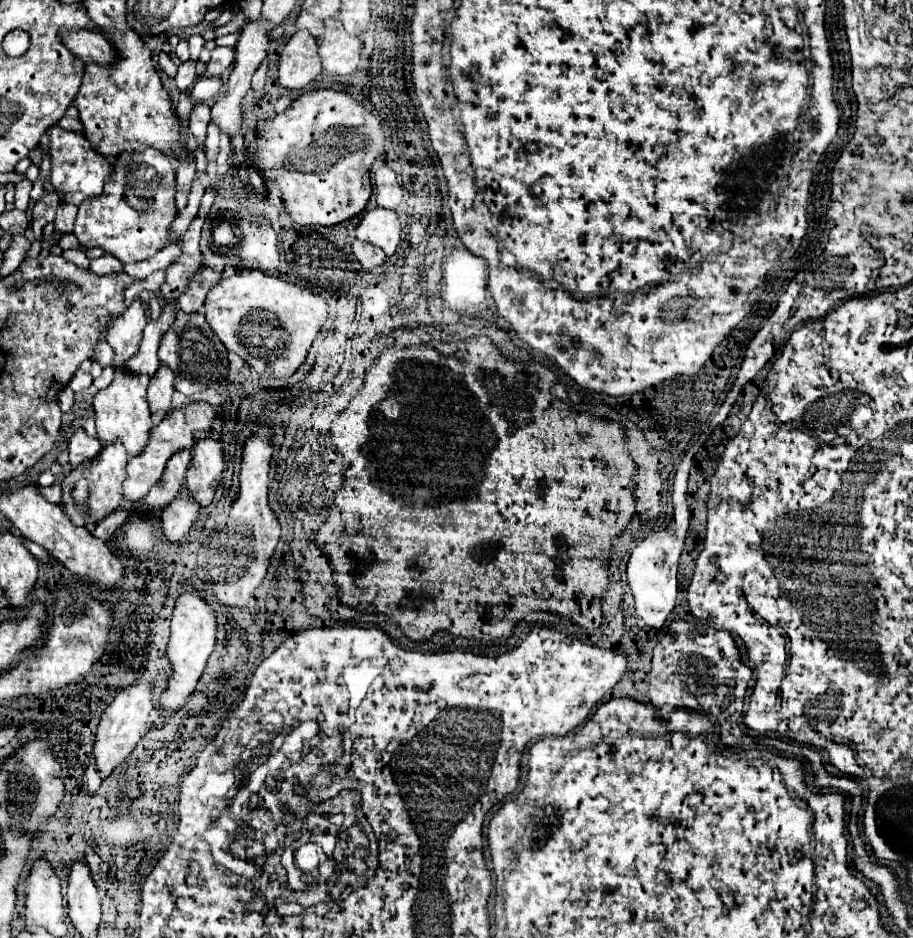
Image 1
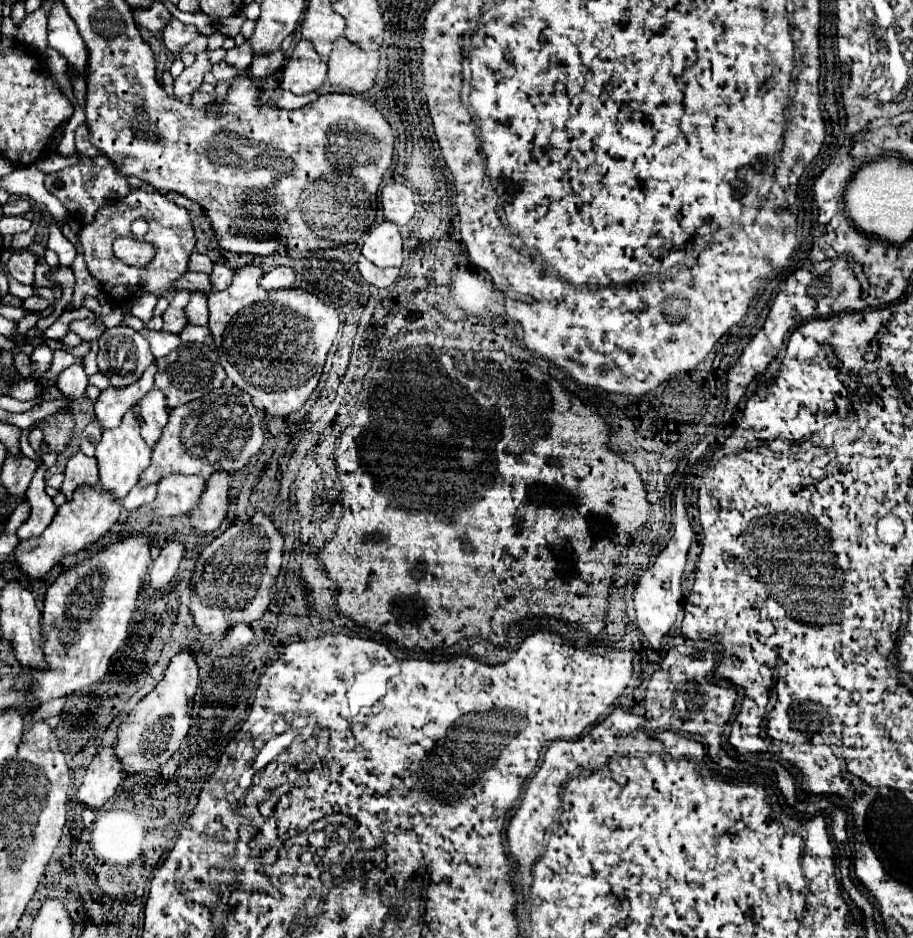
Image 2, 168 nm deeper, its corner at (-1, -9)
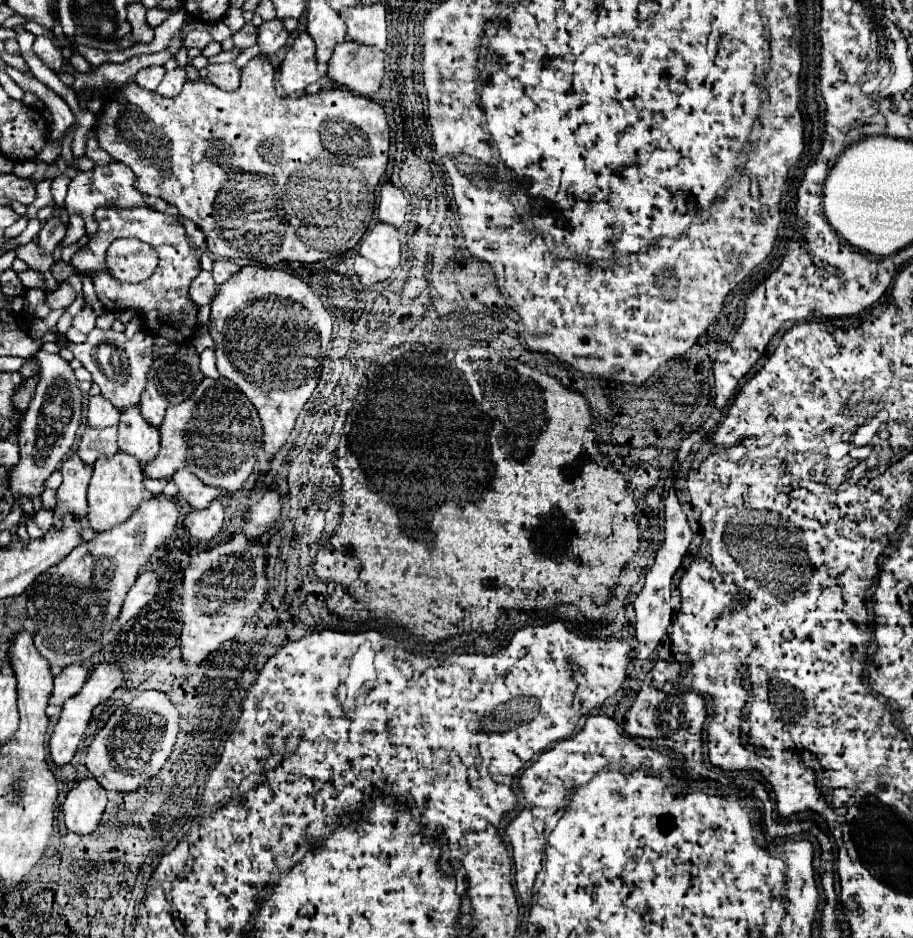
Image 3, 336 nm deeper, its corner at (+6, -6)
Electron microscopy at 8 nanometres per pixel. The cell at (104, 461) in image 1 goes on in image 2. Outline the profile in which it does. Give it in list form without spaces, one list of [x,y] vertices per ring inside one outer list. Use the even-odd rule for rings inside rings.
[[[79,486],[73,498],[65,502],[63,506],[59,506],[53,522],[41,536],[21,540],[19,548],[15,550],[15,562],[31,578],[41,578],[65,554],[75,554],[83,550],[85,546],[97,542],[103,534],[107,534],[117,524],[119,514],[121,514],[121,502],[115,498],[115,494],[109,494],[107,490],[101,490],[99,486]]]

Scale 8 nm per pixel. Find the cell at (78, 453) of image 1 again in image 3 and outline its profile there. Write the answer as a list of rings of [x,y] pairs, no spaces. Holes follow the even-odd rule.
[[[72,455],[62,465],[64,481],[58,489],[58,505],[54,509],[54,529],[62,529],[64,515],[72,515],[74,519],[86,517],[86,487],[92,475],[92,467],[80,461],[78,455]]]

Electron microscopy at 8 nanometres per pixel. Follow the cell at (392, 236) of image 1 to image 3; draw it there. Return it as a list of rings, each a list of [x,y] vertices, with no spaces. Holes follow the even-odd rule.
[[[376,223],[374,229],[360,241],[360,255],[374,261],[378,267],[398,267],[400,239],[396,227]]]

